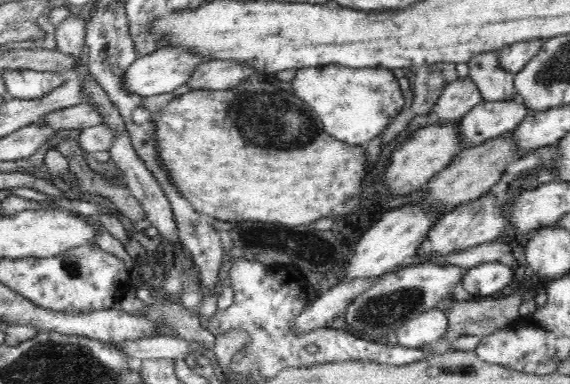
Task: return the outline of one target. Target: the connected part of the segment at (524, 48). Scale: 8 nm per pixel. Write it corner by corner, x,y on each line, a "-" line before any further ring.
537,37
529,41
515,42
511,45
506,45
498,51
499,64
503,66
503,70
511,73
514,77
517,76
523,67
527,65
545,45
549,37

